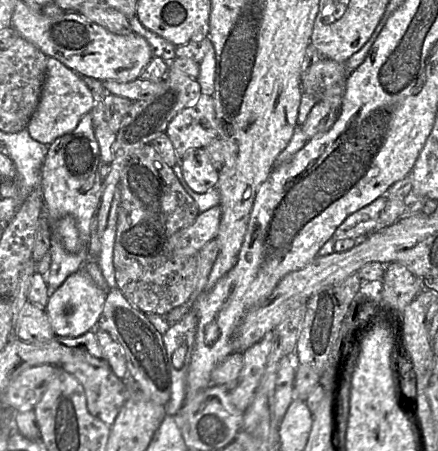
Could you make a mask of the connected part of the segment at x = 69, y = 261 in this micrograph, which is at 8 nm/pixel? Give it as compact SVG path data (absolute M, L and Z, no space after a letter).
M53 236L50 253L52 257L50 269L46 275L42 276L51 291L61 286L68 276L82 270L89 258L87 247L81 253L72 254L67 252Z

